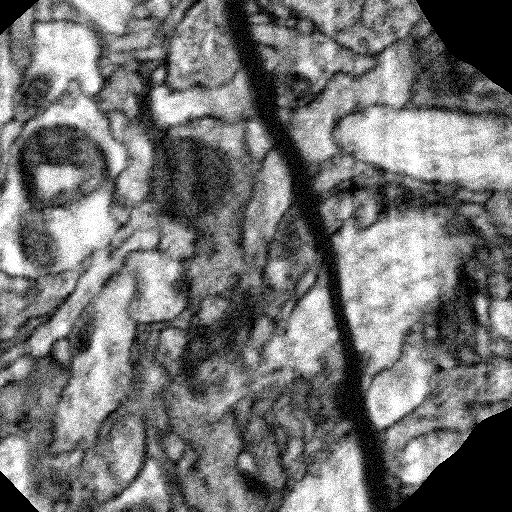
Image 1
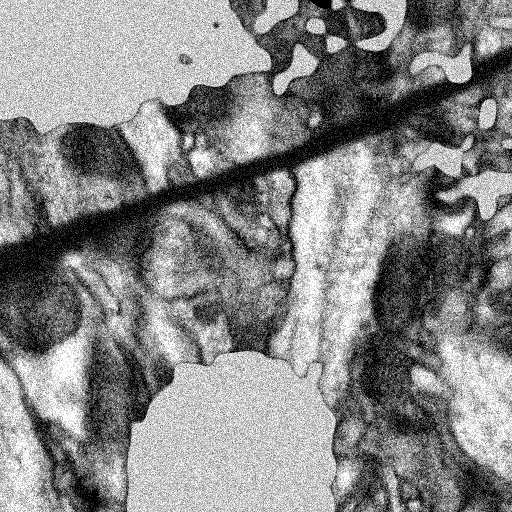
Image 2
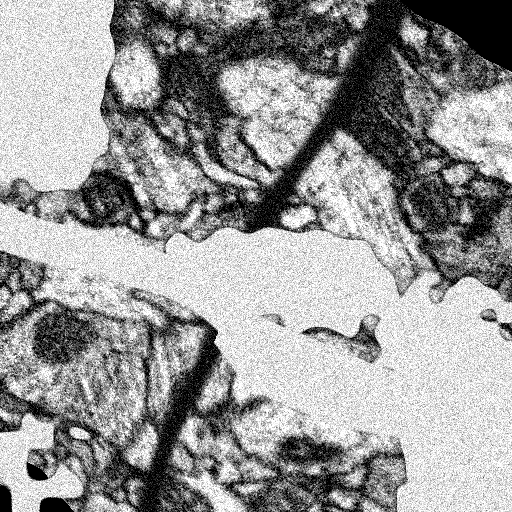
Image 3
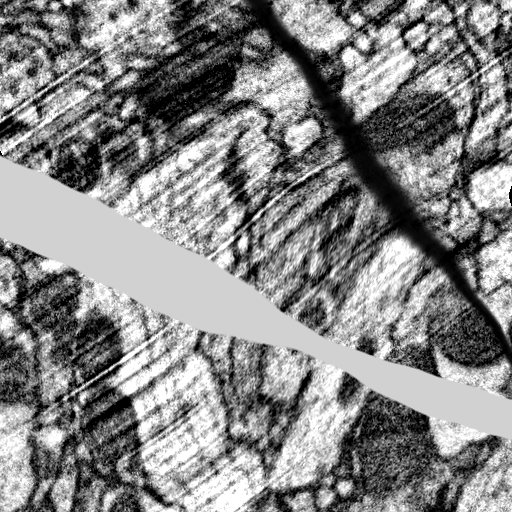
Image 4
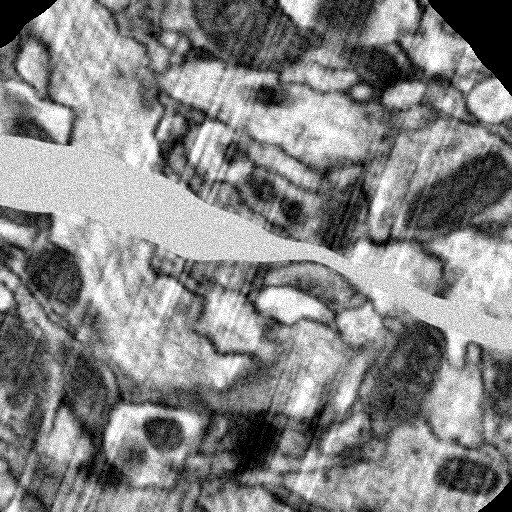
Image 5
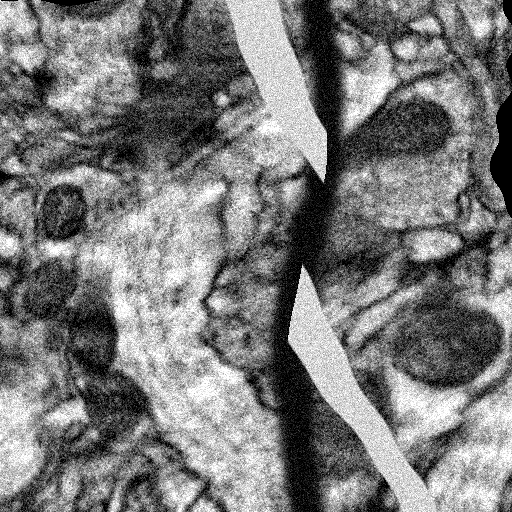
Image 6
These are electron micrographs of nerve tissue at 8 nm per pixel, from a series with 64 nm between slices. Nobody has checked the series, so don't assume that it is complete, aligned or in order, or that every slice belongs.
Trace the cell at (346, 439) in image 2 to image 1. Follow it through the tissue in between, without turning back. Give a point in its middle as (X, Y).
(173, 447)

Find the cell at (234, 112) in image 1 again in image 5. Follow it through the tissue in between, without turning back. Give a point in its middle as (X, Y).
(404, 93)

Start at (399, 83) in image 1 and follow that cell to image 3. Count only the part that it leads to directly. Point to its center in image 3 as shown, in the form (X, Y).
(130, 147)

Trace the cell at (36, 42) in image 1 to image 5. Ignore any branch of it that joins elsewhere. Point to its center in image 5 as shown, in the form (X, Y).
(452, 42)

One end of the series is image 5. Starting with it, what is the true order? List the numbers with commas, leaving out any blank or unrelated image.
5, 4, 6, 2, 3, 1

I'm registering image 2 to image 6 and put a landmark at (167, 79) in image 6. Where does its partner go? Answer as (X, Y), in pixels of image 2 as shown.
(362, 100)

